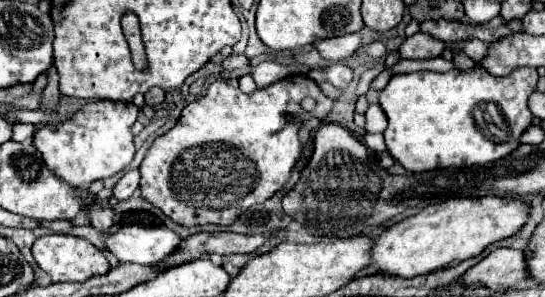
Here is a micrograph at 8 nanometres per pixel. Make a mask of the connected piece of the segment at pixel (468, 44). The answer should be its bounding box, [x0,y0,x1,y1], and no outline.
[460,39,488,65]

